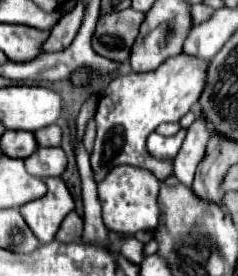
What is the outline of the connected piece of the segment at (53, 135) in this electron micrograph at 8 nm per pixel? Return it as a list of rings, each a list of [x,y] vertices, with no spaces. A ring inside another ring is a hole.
[[[48,125],[34,133],[40,147],[60,147],[62,143],[62,129],[58,125]]]

